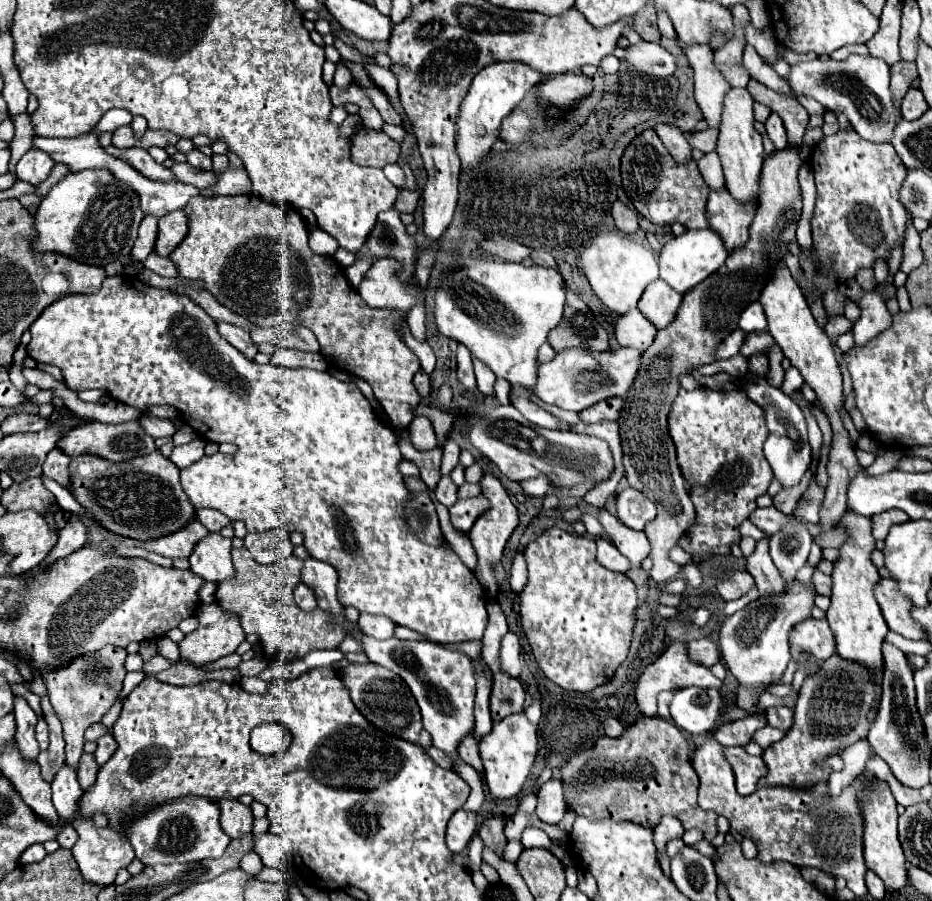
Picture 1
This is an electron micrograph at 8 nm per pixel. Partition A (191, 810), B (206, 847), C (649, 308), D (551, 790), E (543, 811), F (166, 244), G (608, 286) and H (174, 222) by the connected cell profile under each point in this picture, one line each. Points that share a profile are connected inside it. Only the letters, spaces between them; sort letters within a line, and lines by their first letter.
A B
C
D E
F H
G

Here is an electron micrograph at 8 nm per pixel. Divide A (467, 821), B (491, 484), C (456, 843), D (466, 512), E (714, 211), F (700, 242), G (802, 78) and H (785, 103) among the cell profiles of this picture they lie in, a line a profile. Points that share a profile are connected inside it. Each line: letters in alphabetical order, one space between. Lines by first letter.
A C
B
D
E
F
G
H

